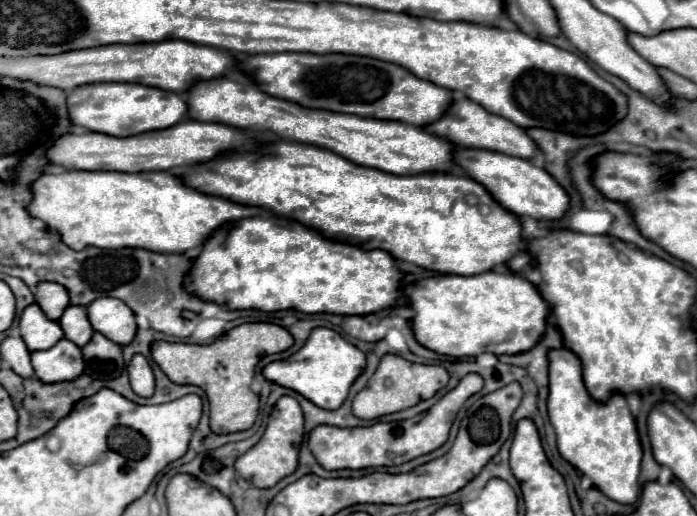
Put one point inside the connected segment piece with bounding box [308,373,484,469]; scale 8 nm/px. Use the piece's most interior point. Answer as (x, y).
(384, 444)

